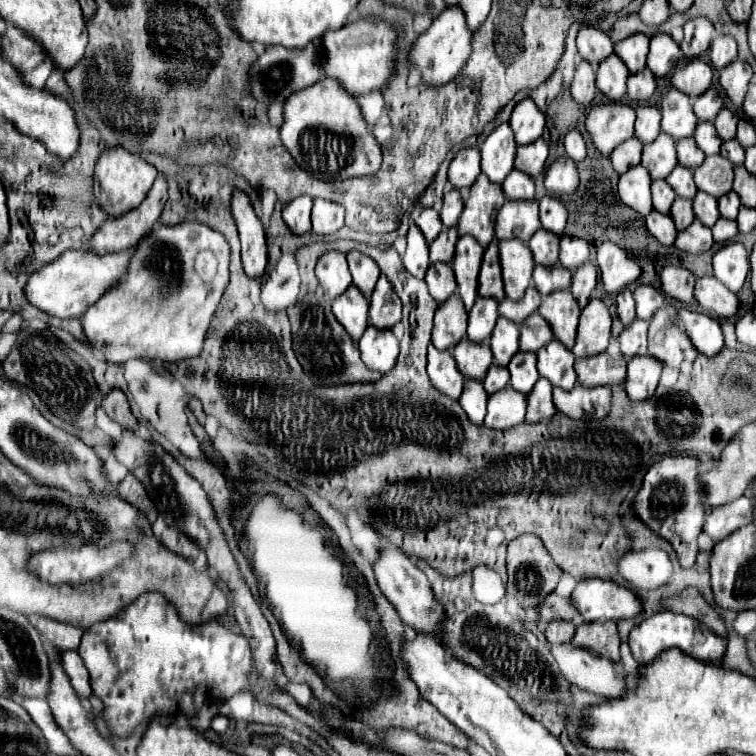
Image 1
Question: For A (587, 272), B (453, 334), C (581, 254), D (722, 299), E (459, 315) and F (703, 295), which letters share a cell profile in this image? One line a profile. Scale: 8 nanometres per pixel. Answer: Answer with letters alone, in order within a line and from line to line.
A
B E
C
D F

